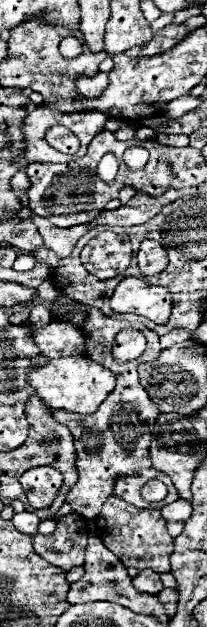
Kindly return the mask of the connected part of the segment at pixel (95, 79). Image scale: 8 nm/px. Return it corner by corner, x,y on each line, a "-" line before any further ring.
98,71
96,75
88,77
88,75
80,75
76,77
76,87
84,97
96,97
100,95
100,91
104,91
104,87
108,85
108,75

